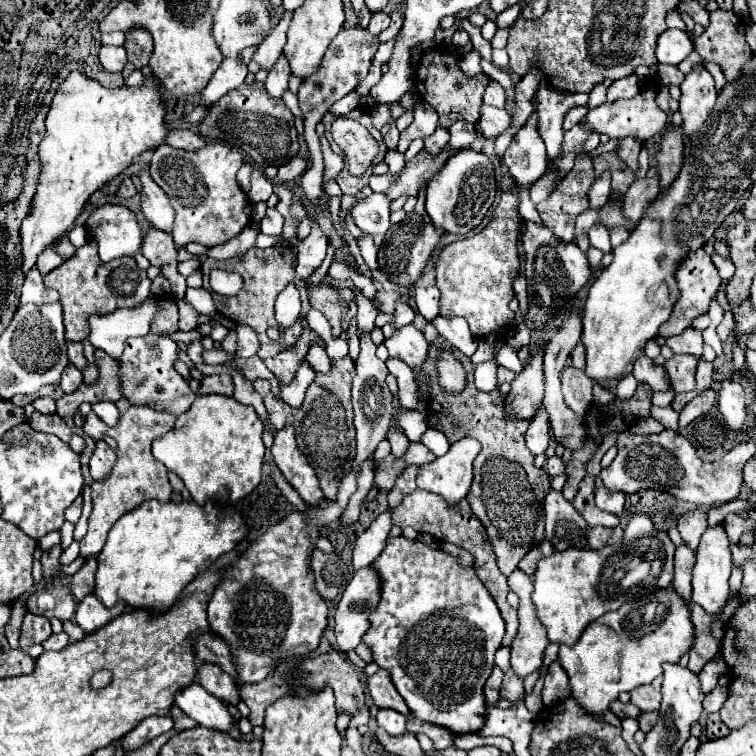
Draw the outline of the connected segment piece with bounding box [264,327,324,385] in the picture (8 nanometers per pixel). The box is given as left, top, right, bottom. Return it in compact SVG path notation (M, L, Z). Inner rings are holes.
M304 327L300 339L294 343L294 347L288 347L284 349L282 353L278 353L276 357L266 357L264 359L264 365L274 373L274 377L278 379L280 385L290 385L296 377L296 371L298 371L298 365L306 359L306 353L308 349L318 343L324 347L324 341L310 329L310 327Z

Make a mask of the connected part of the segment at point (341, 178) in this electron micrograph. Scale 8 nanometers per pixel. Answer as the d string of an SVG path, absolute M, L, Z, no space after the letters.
M342 169L340 173L338 173L338 177L336 177L336 183L340 185L340 189L342 189L342 193L358 193L362 187L366 187L368 185L368 177L370 177L370 171L366 171L364 175L360 175L360 177L352 177L346 169Z

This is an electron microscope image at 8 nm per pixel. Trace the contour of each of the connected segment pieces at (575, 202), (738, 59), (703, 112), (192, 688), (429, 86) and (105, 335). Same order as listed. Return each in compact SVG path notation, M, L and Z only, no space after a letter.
M592 161L574 163L572 171L558 183L558 187L550 193L550 197L536 205L544 225L554 229L560 241L574 241L574 225L576 217L588 209L588 187L594 181Z
M718 9L710 13L708 29L694 41L694 49L704 61L716 61L722 67L726 81L740 77L744 61L752 57L752 49L744 39L744 29L744 21L734 15L734 11Z
M698 63L686 75L680 89L680 113L684 117L684 133L692 135L700 129L704 119L708 119L708 115L712 113L712 105L716 103L714 79L706 71L706 67Z
M190 683L188 687L180 689L174 695L174 703L202 727L228 733L234 725L226 705L198 683Z
M444 49L424 53L420 59L420 67L414 73L414 89L418 91L418 95L422 95L422 99L426 103L430 103L436 109L436 113L440 115L442 127L450 127L458 119L476 123L480 117L482 95L484 95L488 81L490 81L490 77L484 73L480 73L480 77L472 77L472 79L464 77L464 73L460 73L458 59L450 53L446 53Z
M144 303L134 309L116 309L106 315L90 315L88 339L94 349L102 349L112 359L118 359L128 337L150 333L150 321L156 313L156 303Z

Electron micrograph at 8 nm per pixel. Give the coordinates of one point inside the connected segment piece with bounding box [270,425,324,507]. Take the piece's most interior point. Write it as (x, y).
(297, 471)

